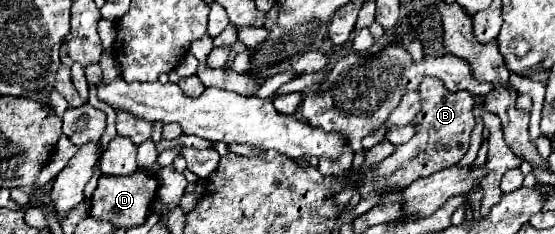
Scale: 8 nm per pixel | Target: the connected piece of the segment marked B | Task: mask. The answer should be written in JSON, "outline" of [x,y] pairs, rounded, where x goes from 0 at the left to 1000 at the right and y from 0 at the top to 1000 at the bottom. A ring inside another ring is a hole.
{"outline":[[[768,325],[760,342],[753,402],[760,462],[757,487],[750,487],[750,504],[742,513],[742,530],[750,538],[750,573],[742,581],[739,607],[717,624],[706,667],[692,675],[674,726],[677,744],[674,769],[667,769],[667,795],[674,795],[674,812],[688,838],[714,812],[721,821],[728,795],[742,786],[757,752],[775,752],[789,726],[825,701],[825,684],[840,658],[847,624],[847,573],[858,538],[858,504],[850,479],[854,462],[850,402],[840,402],[832,385],[807,393],[804,368],[793,350],[793,333],[778,333],[778,325]]]}

